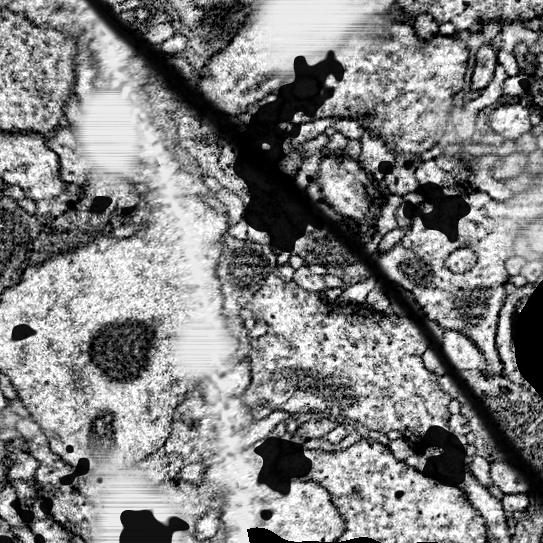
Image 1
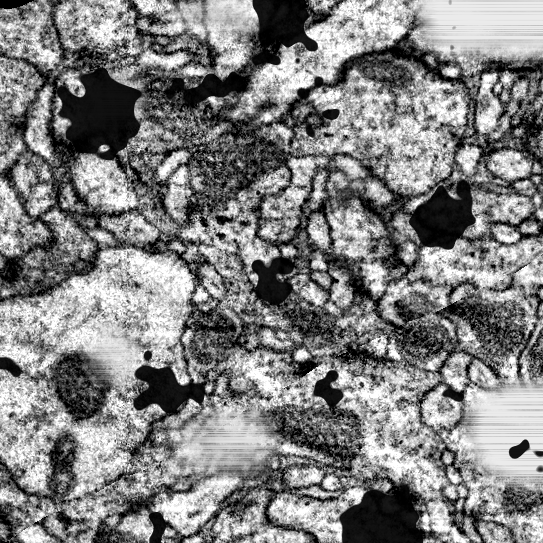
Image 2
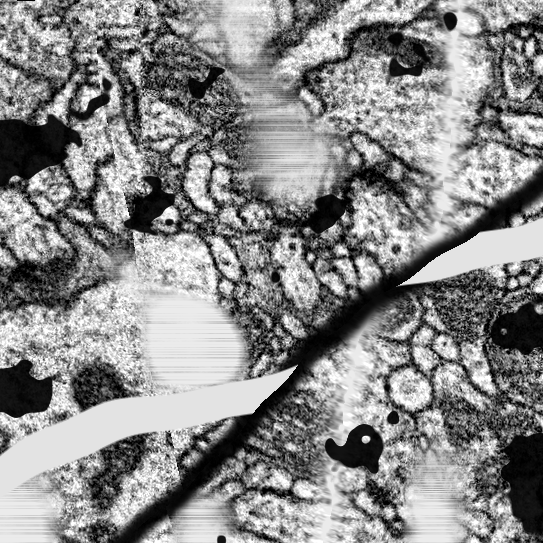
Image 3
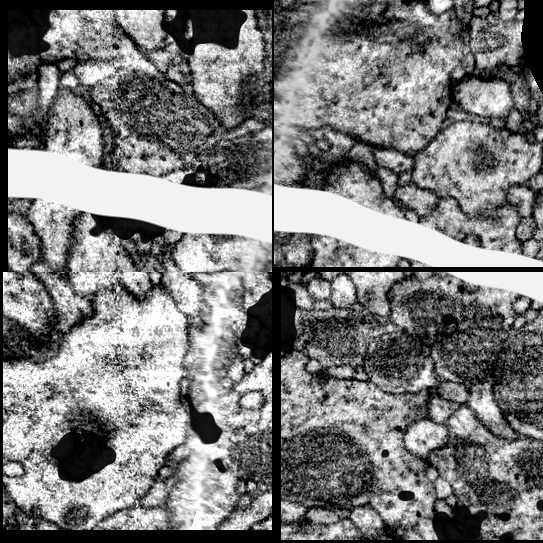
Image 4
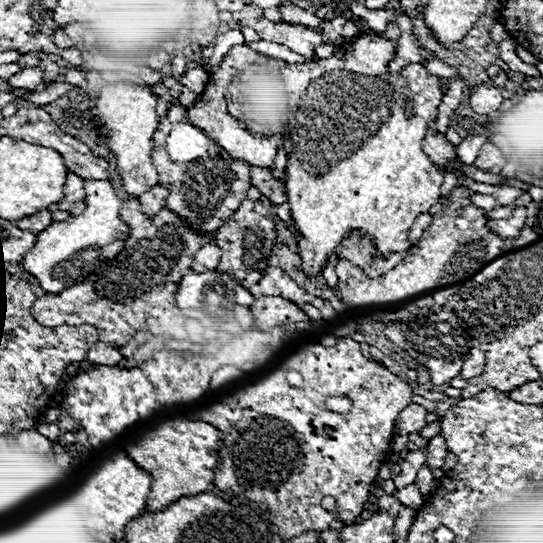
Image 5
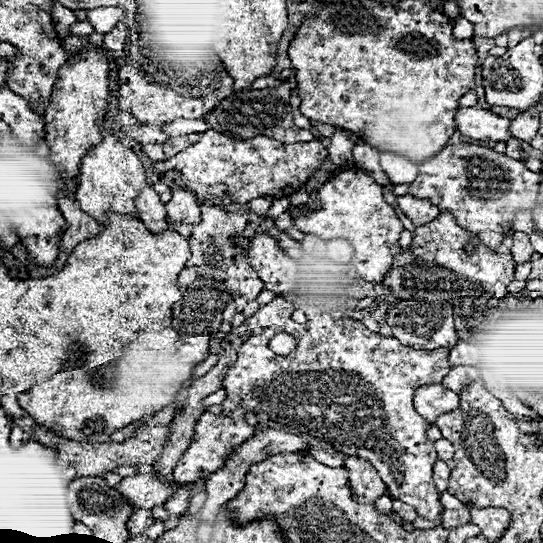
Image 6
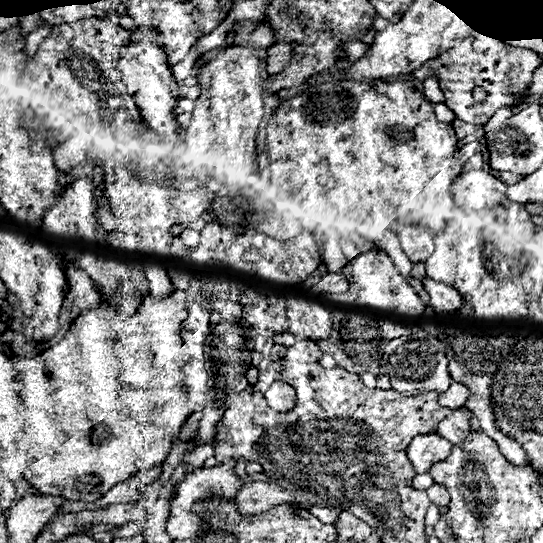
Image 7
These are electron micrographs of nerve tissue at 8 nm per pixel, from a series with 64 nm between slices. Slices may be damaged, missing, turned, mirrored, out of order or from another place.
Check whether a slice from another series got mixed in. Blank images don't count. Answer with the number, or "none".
5

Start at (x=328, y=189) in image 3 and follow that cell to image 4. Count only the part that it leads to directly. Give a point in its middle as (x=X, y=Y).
(x=233, y=166)

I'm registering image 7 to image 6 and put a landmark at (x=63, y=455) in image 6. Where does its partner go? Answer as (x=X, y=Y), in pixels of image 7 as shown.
(x=55, y=513)

